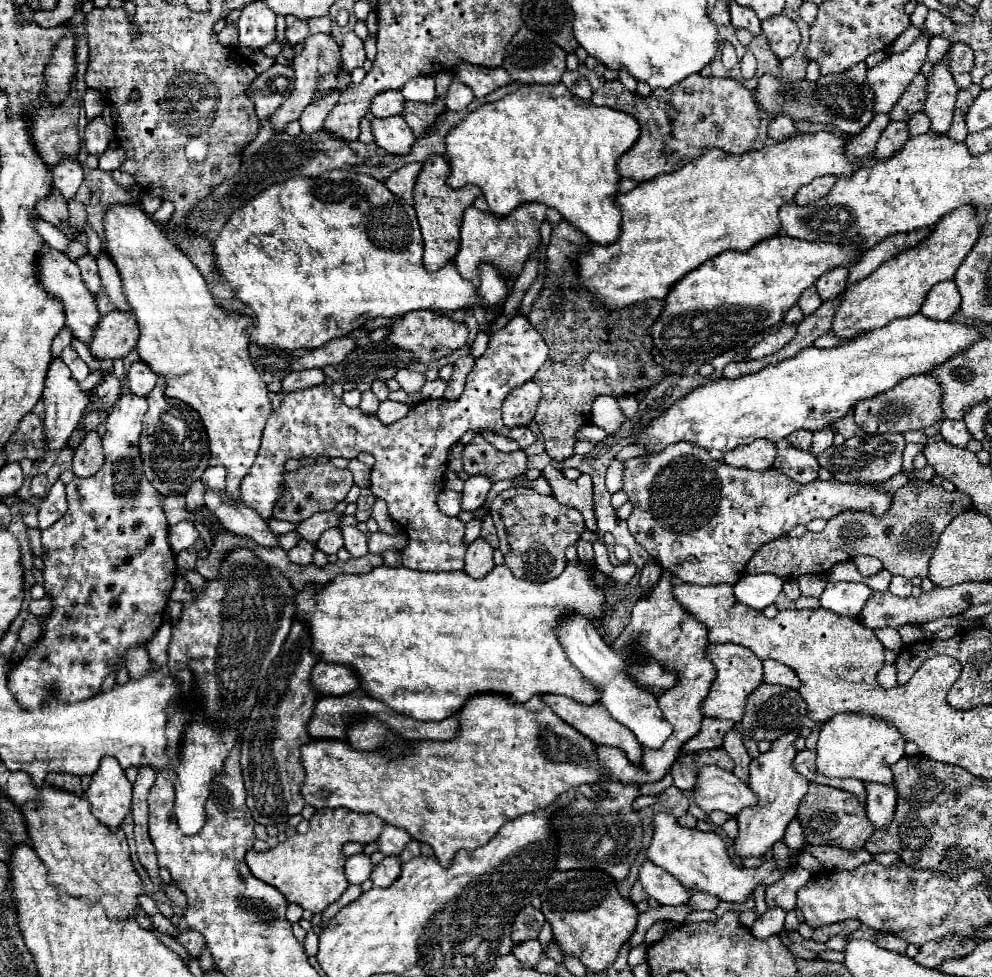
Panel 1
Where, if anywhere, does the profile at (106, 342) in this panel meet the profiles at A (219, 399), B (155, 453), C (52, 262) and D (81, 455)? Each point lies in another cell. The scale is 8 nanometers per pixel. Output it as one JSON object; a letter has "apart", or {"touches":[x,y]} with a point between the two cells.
{"A":{"touches":[138,328]},"B":"apart","C":{"touches":[92,332]},"D":"apart"}

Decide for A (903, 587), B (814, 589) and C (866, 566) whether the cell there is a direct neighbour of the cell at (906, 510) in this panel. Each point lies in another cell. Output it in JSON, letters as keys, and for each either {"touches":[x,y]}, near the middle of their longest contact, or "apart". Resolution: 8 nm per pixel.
{"A":{"touches":[902,576]},"B":{"touches":[812,574]},"C":{"touches":[870,556]}}

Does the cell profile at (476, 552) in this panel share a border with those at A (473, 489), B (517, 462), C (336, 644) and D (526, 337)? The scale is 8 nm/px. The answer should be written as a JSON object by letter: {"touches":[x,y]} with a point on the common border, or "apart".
{"A":"apart","B":"apart","C":{"touches":[477,578]},"D":{"touches":[464,557]}}

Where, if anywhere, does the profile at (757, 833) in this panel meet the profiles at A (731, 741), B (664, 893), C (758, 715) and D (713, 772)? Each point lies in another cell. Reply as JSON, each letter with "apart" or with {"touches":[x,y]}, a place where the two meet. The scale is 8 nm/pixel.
{"A":{"touches":[748,770]},"B":"apart","C":{"touches":[783,735]},"D":{"touches":[751,806]}}

